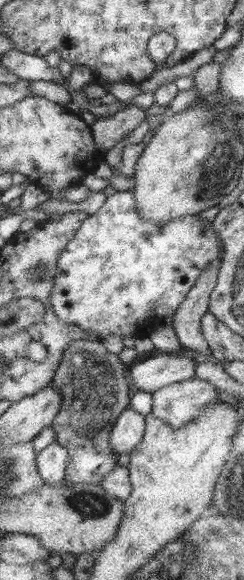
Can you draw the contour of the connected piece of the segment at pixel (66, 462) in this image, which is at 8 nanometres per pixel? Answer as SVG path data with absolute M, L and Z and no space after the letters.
M54 442L39 453L39 466L43 479L49 485L61 485L68 479L68 468L71 464L71 453L65 445Z

